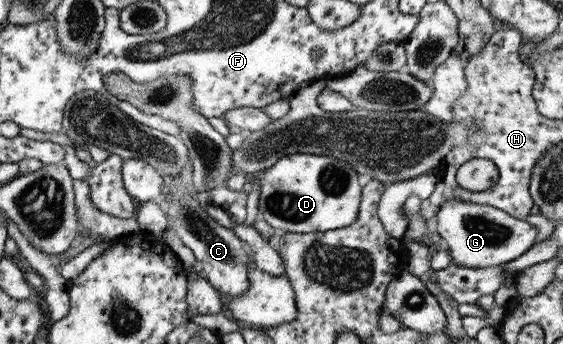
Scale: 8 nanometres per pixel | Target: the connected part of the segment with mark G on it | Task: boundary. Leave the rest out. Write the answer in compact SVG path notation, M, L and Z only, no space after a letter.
M456 198L441 201L431 222L444 249L449 251L451 263L466 269L503 266L522 255L536 239L536 227L516 219L492 206L471 204Z

